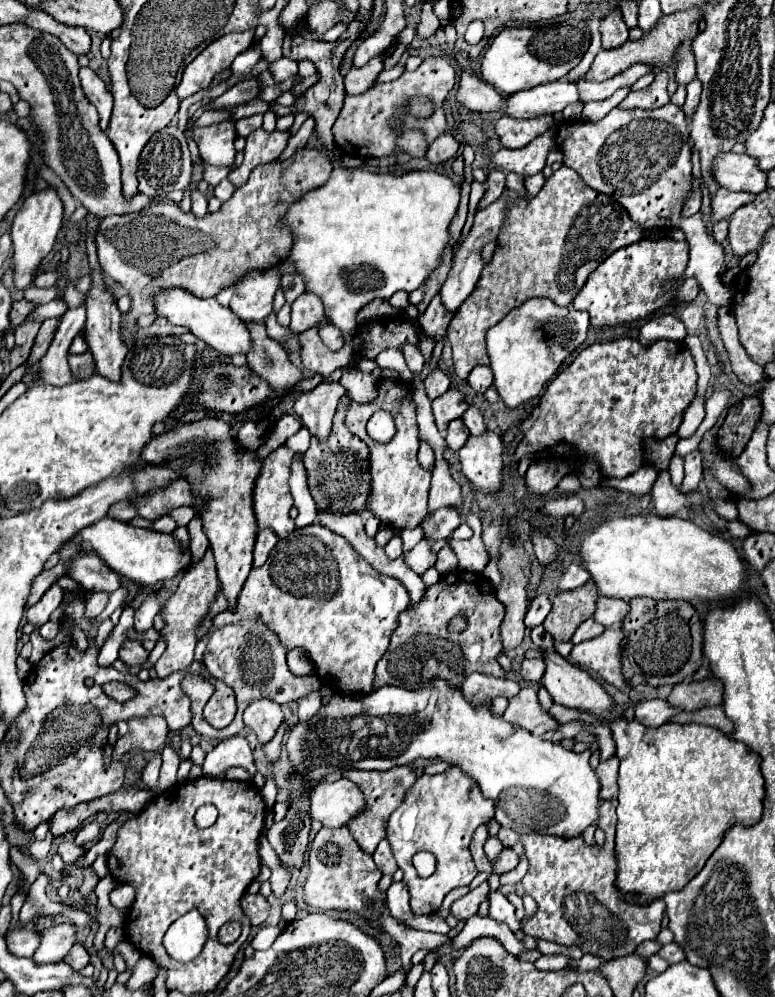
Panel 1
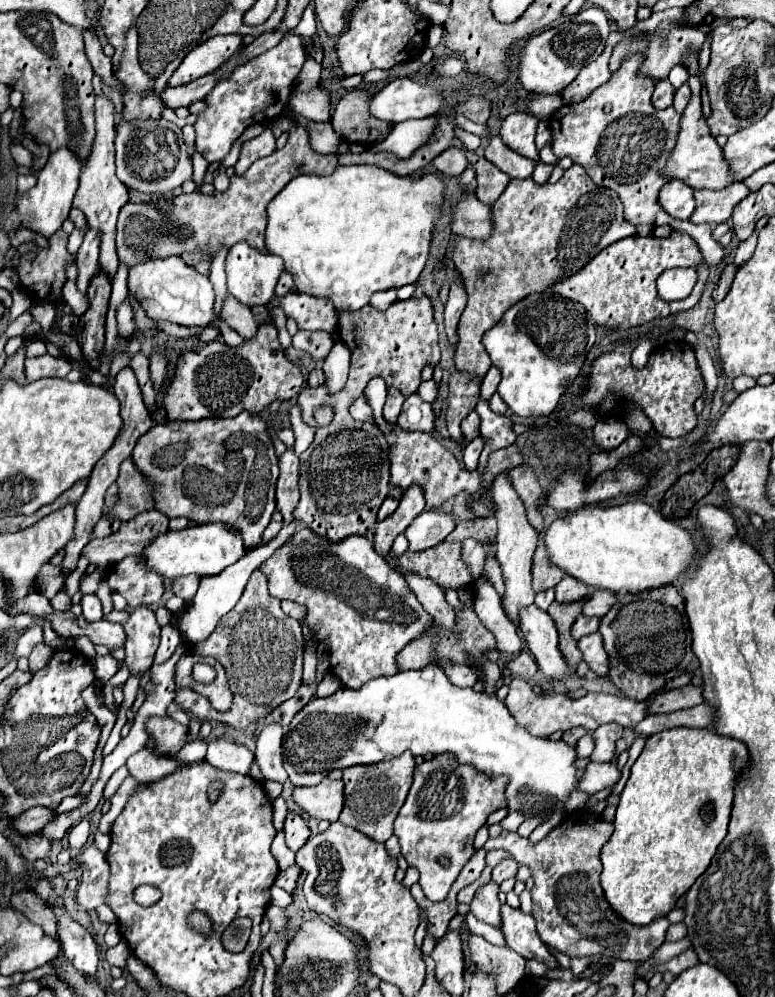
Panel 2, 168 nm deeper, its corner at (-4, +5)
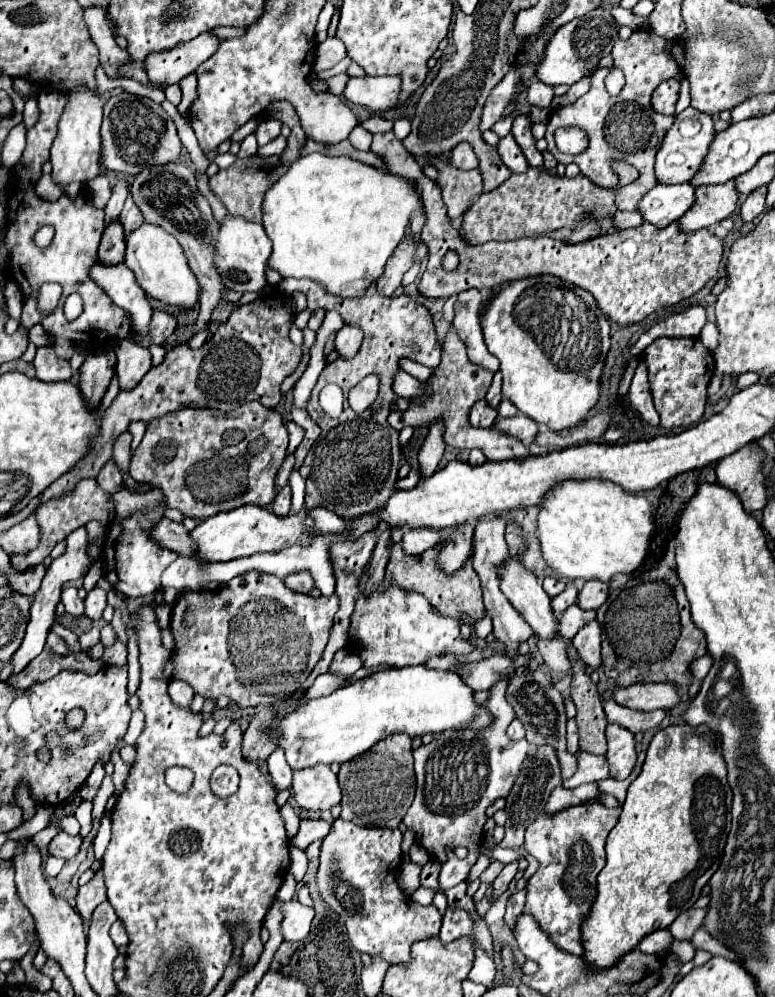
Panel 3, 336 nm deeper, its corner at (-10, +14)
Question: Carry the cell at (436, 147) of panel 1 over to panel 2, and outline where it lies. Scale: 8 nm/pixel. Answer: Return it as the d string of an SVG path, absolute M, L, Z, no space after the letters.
M448 147L446 151L442 151L434 161L432 165L440 171L440 173L446 173L446 175L460 175L466 165L468 165L468 159L464 155L464 151L460 147Z

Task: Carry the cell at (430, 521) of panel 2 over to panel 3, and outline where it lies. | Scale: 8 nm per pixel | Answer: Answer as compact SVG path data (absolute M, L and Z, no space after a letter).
M406 530L402 536L404 554L418 556L426 552L428 548L434 546L434 542L438 542L438 534L440 530Z

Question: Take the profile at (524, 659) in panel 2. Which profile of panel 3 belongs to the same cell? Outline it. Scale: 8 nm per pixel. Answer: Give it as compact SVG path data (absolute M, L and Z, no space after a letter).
M492 656L480 662L460 662L456 666L458 676L472 688L472 690L488 690L502 674L508 674L524 664L528 664L530 656L516 656L510 660L506 656Z

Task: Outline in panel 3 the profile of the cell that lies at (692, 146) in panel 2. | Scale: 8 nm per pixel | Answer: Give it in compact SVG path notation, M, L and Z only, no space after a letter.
M686 108L684 112L676 114L676 120L670 126L670 130L666 132L666 136L664 136L664 140L658 148L658 154L656 154L654 172L656 172L658 184L690 182L690 178L694 178L694 174L698 172L698 166L704 162L712 138L714 138L714 120L712 120L712 116L702 114L694 108Z

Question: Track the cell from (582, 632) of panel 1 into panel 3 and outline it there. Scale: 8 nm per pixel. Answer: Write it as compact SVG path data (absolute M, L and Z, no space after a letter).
M574 604L574 606L570 606L570 608L558 618L558 632L556 632L556 636L558 636L558 638L564 638L564 640L570 640L570 638L574 638L574 634L576 634L586 622L590 622L590 620L594 620L594 618L596 618L596 612L594 612L594 610L586 612L586 610L582 610L582 608L578 608L578 604Z

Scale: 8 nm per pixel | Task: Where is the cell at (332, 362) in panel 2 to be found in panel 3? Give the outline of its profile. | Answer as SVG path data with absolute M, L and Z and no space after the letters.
M344 324L338 334L336 334L336 350L344 358L352 358L358 352L358 346L362 344L364 332L360 326L354 324Z

